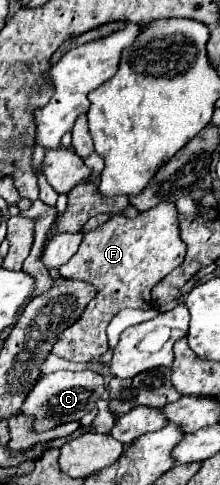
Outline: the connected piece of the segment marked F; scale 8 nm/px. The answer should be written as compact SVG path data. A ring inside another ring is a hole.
M158 204L136 218L112 216L104 226L84 234L78 252L60 266L66 280L82 280L98 288L98 296L86 306L80 320L58 334L52 354L70 362L90 362L106 352L106 326L124 308L152 308L150 290L184 260L186 246L178 236L178 210L174 204Z

